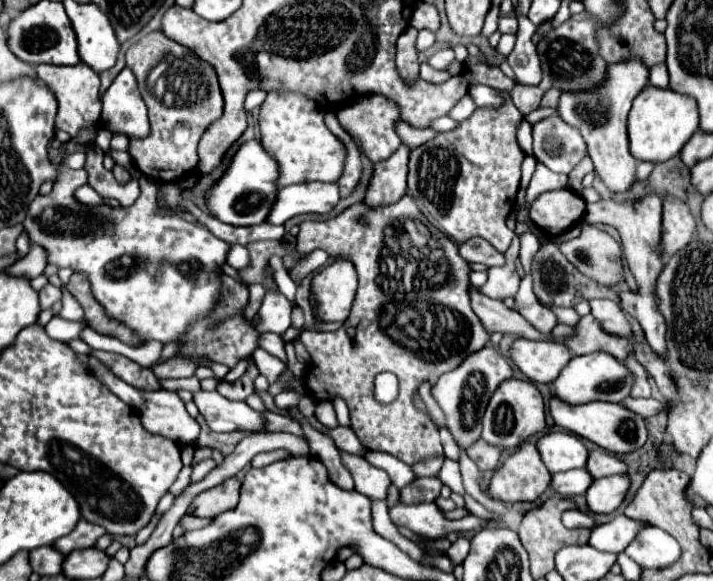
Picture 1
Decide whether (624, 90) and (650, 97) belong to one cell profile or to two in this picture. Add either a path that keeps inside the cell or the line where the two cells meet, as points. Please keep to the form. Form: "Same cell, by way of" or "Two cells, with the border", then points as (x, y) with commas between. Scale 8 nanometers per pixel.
Two cells, with the border (637, 161), (629, 149), (627, 117), (636, 96), (649, 85)

